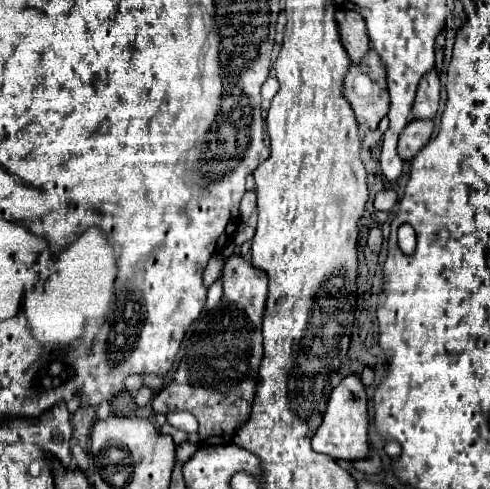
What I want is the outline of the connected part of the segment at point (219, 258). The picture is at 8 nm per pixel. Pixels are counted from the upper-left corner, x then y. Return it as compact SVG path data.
M216 253L210 261L208 261L208 267L204 271L204 285L210 287L218 277L222 277L222 269L224 269L224 255L222 253Z

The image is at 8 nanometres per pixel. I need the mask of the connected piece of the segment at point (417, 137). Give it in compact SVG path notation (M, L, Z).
M418 119L418 121L410 121L406 125L406 129L402 131L400 135L400 141L398 141L398 155L404 159L404 161L410 161L430 139L432 135L432 129L434 129L434 123L428 121L428 119Z

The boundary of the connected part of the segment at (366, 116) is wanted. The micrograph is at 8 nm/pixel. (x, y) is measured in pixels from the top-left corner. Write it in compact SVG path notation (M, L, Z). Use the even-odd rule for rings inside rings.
M368 57L350 67L344 77L344 95L354 109L356 119L366 129L378 129L380 119L388 113L388 83L386 71L372 71Z

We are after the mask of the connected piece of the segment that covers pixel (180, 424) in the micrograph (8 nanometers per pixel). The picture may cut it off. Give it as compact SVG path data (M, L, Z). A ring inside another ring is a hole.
M168 413L166 417L168 417L168 423L180 431L186 431L186 433L198 431L198 421L190 413Z

